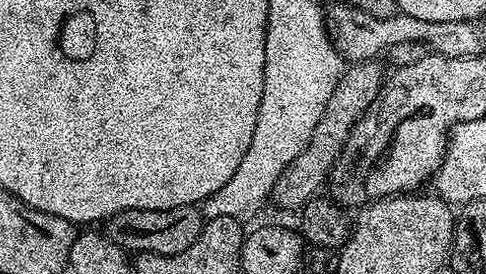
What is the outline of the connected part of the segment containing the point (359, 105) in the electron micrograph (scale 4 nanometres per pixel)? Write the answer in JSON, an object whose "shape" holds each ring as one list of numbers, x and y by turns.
{"shape":[[375,58,362,60,345,67,338,86,334,86,334,94,330,94,330,102,326,102,323,118,318,122,318,126,314,126,314,134,310,138,310,142,302,150,302,154,298,154,298,158,294,158,294,162,285,170,282,178,278,178,270,197,273,205,276,203,280,208,299,210,303,208,307,200,313,199,319,193,316,191,323,184,325,187,346,138,354,130,354,126,362,118,362,114,366,114,366,110,374,102,374,98,378,98,380,88,386,79,386,71,384,72,380,62]]}

